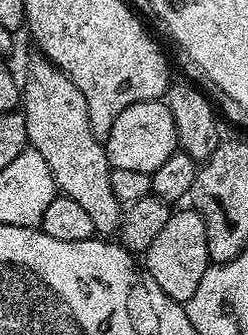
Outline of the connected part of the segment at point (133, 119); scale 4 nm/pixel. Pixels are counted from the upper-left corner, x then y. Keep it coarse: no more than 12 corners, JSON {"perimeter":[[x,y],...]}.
{"perimeter":[[168,102],[123,109],[103,146],[110,168],[144,175],[179,147]]}

